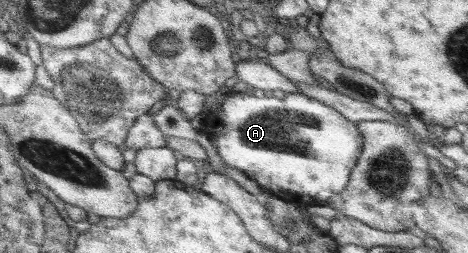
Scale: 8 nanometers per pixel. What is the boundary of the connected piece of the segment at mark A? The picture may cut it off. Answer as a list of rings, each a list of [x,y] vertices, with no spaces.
[[[233,92],[218,111],[207,113],[203,121],[205,131],[216,142],[219,156],[227,166],[242,171],[271,197],[290,201],[299,208],[327,204],[331,196],[341,193],[362,151],[363,137],[355,122],[347,120],[337,109],[301,93],[286,93],[284,98],[267,93],[260,98]]]

